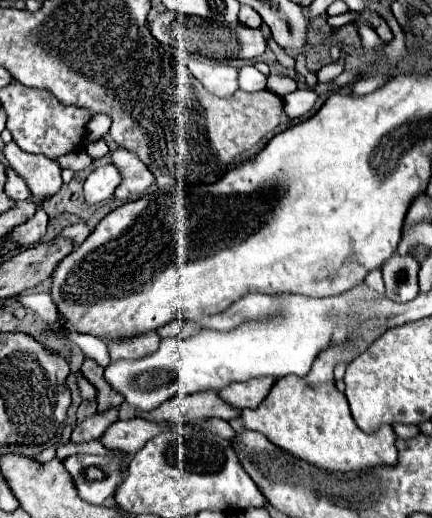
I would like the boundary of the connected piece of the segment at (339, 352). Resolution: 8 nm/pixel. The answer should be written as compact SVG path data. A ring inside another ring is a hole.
M387 327L379 329L361 329L349 341L361 341L359 347L341 349L329 347L317 355L307 377L281 377L271 387L269 395L261 401L257 409L245 409L241 413L247 429L261 431L271 443L293 453L295 457L317 465L323 471L331 473L349 473L349 471L369 471L377 467L391 467L397 463L397 435L391 425L383 425L377 433L363 433L349 411L347 399L337 391L333 381L333 369L337 363L353 361L359 353L365 351L375 339L379 339Z

